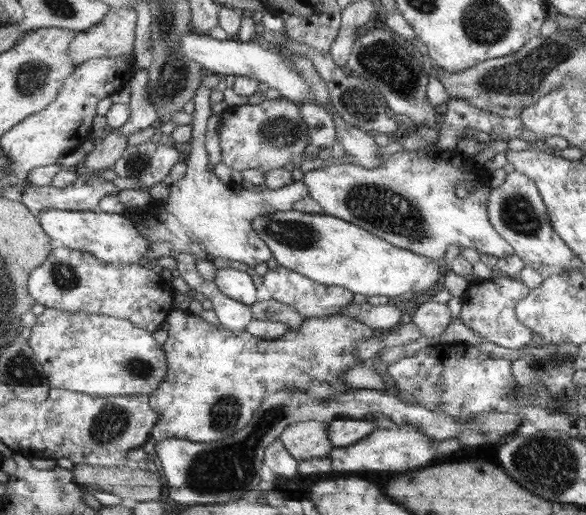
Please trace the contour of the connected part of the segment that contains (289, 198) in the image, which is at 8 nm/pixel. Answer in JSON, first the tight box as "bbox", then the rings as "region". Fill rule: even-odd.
{"bbox":[126,84,311,267],"region":[[[200,84],[193,99],[195,110],[190,125],[194,134],[185,176],[168,185],[169,194],[166,200],[151,199],[146,207],[129,209],[126,214],[136,222],[140,232],[150,242],[152,257],[176,258],[180,252],[190,252],[197,260],[224,258],[253,267],[274,258],[268,244],[255,231],[253,220],[271,212],[294,209],[298,200],[311,196],[311,190],[308,190],[303,181],[298,181],[278,190],[264,188],[253,192],[243,190],[235,184],[224,184],[214,172],[208,171],[206,134],[213,116],[210,104],[210,94],[213,92],[208,86]]]}

